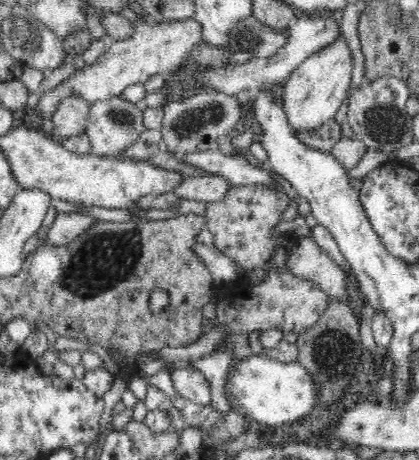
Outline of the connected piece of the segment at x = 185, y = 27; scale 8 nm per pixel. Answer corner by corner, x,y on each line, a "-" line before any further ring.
195,17
171,22
156,22
156,25
138,21
133,34
123,40
113,40
110,47
90,65
76,69
74,75
62,81
48,92
41,92
35,110
38,117
51,119
55,105
60,98
68,94
80,94
91,105
94,101
104,101
120,96
128,85
144,83
154,75
167,76
176,71
194,49
194,45
202,40
202,30

